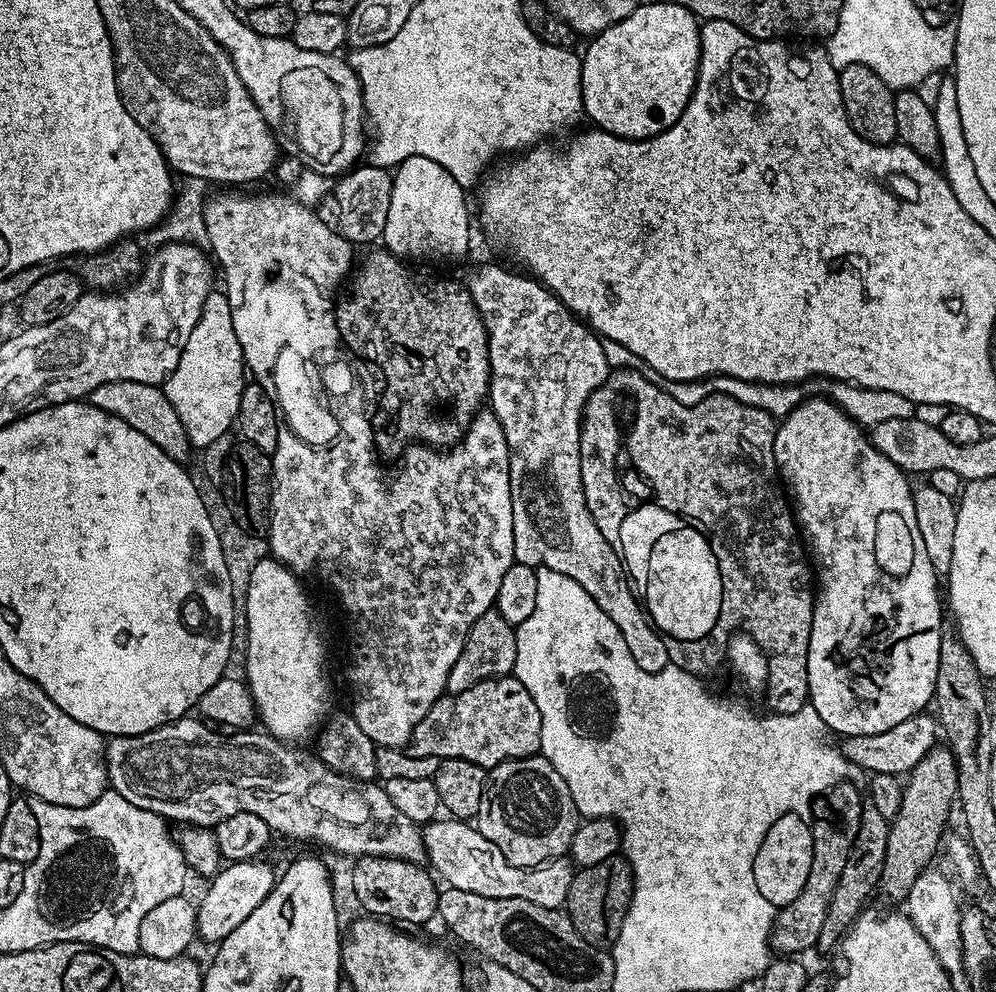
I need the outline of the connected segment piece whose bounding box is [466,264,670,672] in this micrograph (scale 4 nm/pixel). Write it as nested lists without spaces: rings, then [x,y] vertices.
[[[488,264],[466,280],[467,290],[488,331],[488,357],[492,367],[490,411],[502,422],[508,443],[515,563],[534,569],[558,570],[558,574],[574,578],[574,582],[578,582],[578,586],[582,586],[582,590],[586,590],[586,594],[590,594],[590,598],[594,598],[594,602],[598,602],[598,606],[602,606],[616,627],[622,630],[634,662],[638,662],[638,666],[647,672],[660,672],[670,664],[666,646],[656,629],[650,626],[620,553],[606,542],[598,530],[586,506],[582,486],[580,430],[584,408],[610,375],[610,357],[604,352],[604,340],[573,316],[572,311],[539,280],[516,272]]]

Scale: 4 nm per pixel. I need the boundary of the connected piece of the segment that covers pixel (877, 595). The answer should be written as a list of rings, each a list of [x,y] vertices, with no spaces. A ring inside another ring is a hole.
[[[812,398],[805,399],[804,403],[799,404],[789,416],[785,416],[779,421],[776,437],[774,438],[774,458],[776,459],[776,470],[779,479],[783,481],[787,491],[790,493],[790,500],[794,505],[795,519],[802,529],[803,535],[806,537],[806,544],[810,549],[811,559],[814,561],[814,576],[818,581],[818,591],[815,593],[814,603],[812,605],[812,629],[810,630],[810,646],[808,647],[808,661],[806,662],[810,707],[818,714],[821,725],[823,725],[829,733],[831,733],[830,731],[837,732],[837,737],[843,738],[845,736],[861,736],[862,734],[882,734],[886,730],[890,730],[890,726],[898,726],[898,722],[906,722],[906,718],[910,718],[914,715],[914,708],[912,708],[912,663],[916,660],[916,640],[933,639],[932,641],[935,641],[942,632],[942,629],[940,629],[940,619],[946,616],[945,609],[942,607],[942,588],[941,585],[940,588],[936,585],[936,583],[938,583],[938,577],[934,570],[934,566],[930,566],[930,554],[926,554],[926,542],[922,540],[922,530],[918,528],[918,518],[914,512],[914,498],[912,497],[914,488],[913,485],[908,485],[908,480],[910,480],[909,473],[901,470],[894,462],[890,462],[890,458],[886,458],[882,455],[872,444],[869,433],[865,431],[861,425],[857,424],[855,420],[850,419],[842,408],[837,404],[833,404],[831,399],[828,398],[824,398],[824,400],[812,400]]]

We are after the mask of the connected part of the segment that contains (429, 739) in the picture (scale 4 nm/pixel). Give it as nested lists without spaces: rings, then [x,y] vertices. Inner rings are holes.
[[[515,675],[495,676],[492,680],[478,682],[478,686],[470,686],[470,690],[462,690],[445,694],[430,706],[426,718],[414,726],[414,734],[408,739],[406,752],[418,758],[433,755],[439,760],[462,758],[466,762],[474,762],[482,769],[490,770],[507,760],[521,760],[523,756],[535,756],[540,750],[540,715],[538,706],[534,706],[534,698],[530,698],[530,690],[518,682]]]

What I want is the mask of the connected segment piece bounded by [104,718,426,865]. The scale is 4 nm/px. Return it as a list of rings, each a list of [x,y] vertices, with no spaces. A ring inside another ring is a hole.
[[[193,718],[175,720],[173,724],[155,728],[146,734],[111,737],[111,739],[107,741],[104,750],[104,765],[108,767],[108,783],[111,791],[122,794],[122,798],[126,798],[126,802],[134,802],[134,806],[138,806],[142,810],[150,810],[154,814],[164,817],[164,819],[169,822],[181,820],[179,823],[184,826],[211,829],[218,822],[230,818],[230,814],[249,812],[250,814],[258,814],[258,818],[262,818],[262,822],[266,822],[266,826],[271,828],[273,833],[308,832],[310,839],[317,840],[318,843],[325,844],[326,847],[333,848],[334,851],[341,852],[344,856],[352,856],[351,858],[359,858],[362,856],[389,856],[390,858],[398,858],[399,860],[408,860],[412,864],[423,865],[425,863],[424,836],[421,825],[416,824],[410,818],[406,818],[406,814],[402,814],[398,810],[398,806],[394,806],[394,802],[390,802],[390,794],[386,794],[383,783],[357,782],[352,780],[349,776],[340,776],[334,770],[330,770],[324,765],[315,755],[299,756],[299,754],[292,749],[295,747],[289,746],[285,741],[277,740],[275,736],[268,735],[267,731],[236,730],[231,734],[225,734],[223,731],[209,726],[203,719],[192,719]]]

